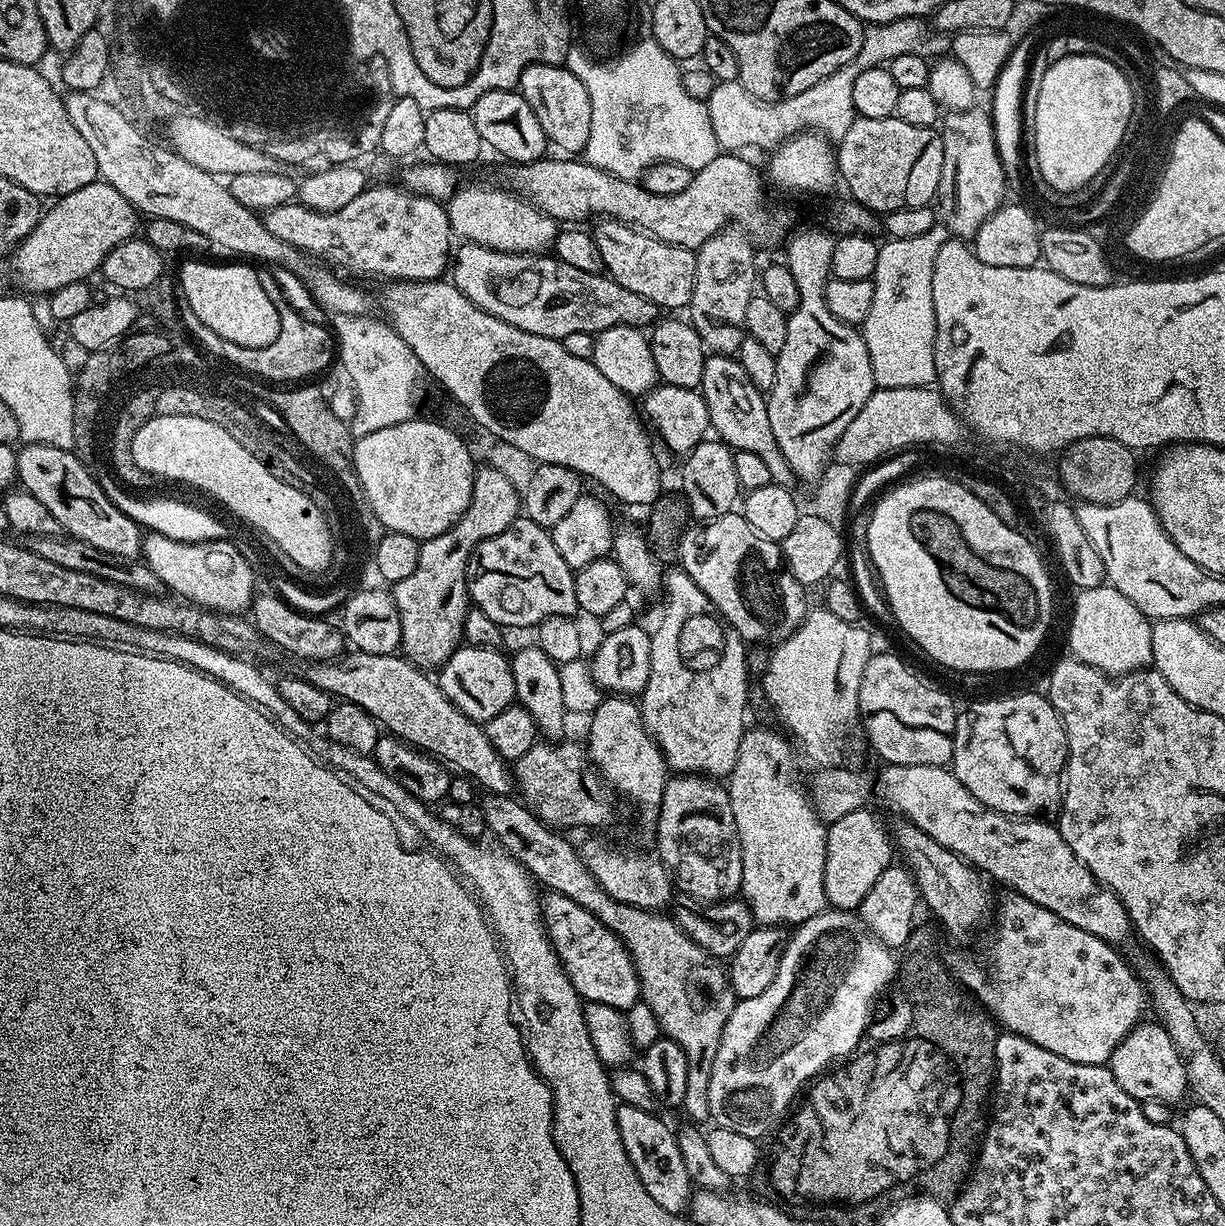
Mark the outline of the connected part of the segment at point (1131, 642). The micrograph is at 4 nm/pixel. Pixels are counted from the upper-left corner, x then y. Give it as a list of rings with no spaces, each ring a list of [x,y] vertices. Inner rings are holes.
[[[1101,586],[1099,588],[1085,588],[1077,591],[1076,605],[1072,608],[1072,625],[1068,628],[1068,648],[1075,659],[1094,666],[1113,678],[1124,676],[1128,672],[1139,672],[1147,669],[1152,662],[1152,625],[1153,621],[1126,598],[1117,588]]]

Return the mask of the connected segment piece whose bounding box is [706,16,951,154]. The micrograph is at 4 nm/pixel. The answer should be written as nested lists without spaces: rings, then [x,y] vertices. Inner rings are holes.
[[[911,16],[888,24],[867,25],[858,54],[846,66],[822,78],[822,82],[814,82],[814,86],[802,90],[802,94],[794,94],[778,102],[754,98],[734,80],[725,84],[717,83],[716,89],[706,96],[714,138],[728,154],[744,150],[740,148],[760,147],[771,150],[781,140],[788,140],[801,130],[818,132],[833,142],[839,142],[858,118],[852,101],[852,87],[854,78],[858,78],[862,71],[881,67],[903,54],[914,53],[928,60],[943,57],[951,51],[951,37],[945,32],[928,30],[924,24],[927,23],[921,17]]]

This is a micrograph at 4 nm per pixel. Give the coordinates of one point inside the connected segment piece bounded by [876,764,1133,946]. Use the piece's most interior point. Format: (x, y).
(1029, 856)

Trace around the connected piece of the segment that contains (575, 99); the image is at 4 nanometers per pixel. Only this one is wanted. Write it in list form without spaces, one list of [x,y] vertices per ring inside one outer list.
[[[531,64],[524,68],[520,75],[518,91],[526,102],[530,102],[530,110],[534,110],[534,115],[538,117],[538,123],[542,125],[542,130],[546,134],[549,145],[561,148],[564,154],[583,153],[586,146],[586,138],[590,138],[590,94],[586,86],[567,66],[558,64]]]

